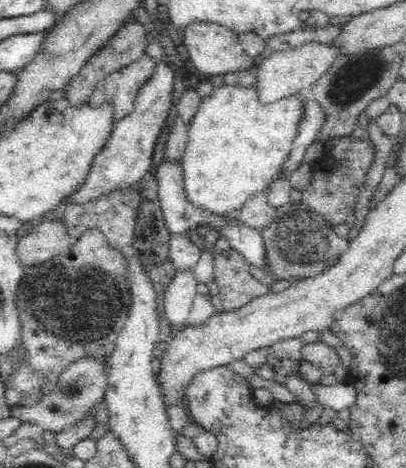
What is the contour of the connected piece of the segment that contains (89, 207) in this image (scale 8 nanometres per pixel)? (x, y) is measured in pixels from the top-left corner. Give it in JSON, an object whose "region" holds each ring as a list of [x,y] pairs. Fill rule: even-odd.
{"region":[[[139,181],[126,186],[116,187],[111,191],[101,194],[98,198],[85,203],[65,202],[63,209],[63,223],[69,235],[75,240],[90,227],[100,227],[111,245],[116,248],[131,245],[135,240],[137,221],[141,215],[141,209],[145,205],[145,187]]]}

